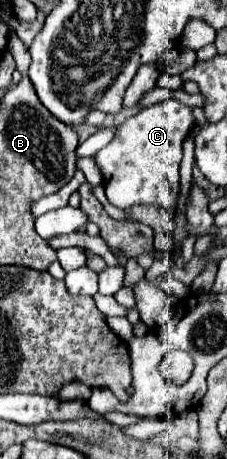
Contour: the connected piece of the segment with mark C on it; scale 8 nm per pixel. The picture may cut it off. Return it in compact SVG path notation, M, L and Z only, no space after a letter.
M178 101L150 105L126 123L118 125L114 139L94 155L108 201L124 211L134 205L154 205L176 211L180 195L178 169L182 161L182 141L190 133L192 125L192 109Z

